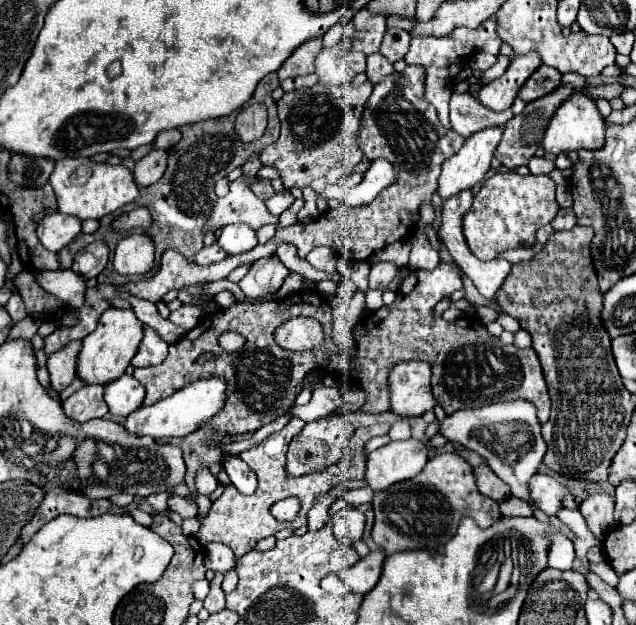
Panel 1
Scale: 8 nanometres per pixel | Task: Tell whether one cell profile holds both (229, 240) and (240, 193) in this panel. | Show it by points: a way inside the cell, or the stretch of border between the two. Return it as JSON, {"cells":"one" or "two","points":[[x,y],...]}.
{"cells":"two","points":[[221,229],[223,229],[225,226],[228,226],[229,224],[243,223],[244,225],[250,226],[255,231]]}

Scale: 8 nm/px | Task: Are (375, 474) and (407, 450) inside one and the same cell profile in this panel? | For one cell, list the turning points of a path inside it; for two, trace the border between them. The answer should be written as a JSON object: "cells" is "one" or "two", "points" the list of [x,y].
{"cells":"one","points":[[374,470]]}

